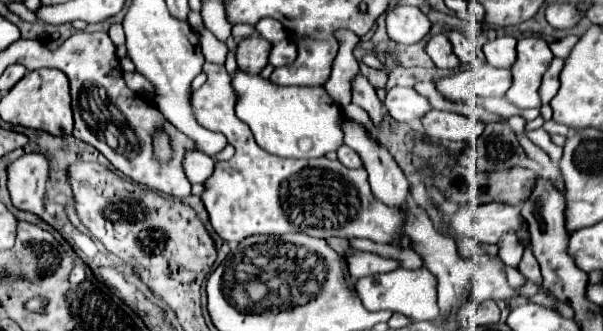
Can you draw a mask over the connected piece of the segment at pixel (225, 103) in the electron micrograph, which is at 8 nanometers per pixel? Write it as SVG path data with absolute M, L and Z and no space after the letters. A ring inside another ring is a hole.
M205 62L203 72L207 74L207 82L193 92L191 96L191 106L195 106L195 118L199 118L199 124L207 130L221 132L225 134L227 142L235 148L235 154L227 162L215 164L215 172L211 178L205 180L207 190L203 192L203 204L209 212L211 224L215 232L227 240L227 242L241 242L243 238L251 234L289 234L289 232L301 232L317 238L369 238L381 244L397 244L399 238L407 238L411 242L411 250L415 250L423 258L424 266L437 278L438 306L441 315L447 315L455 306L462 306L467 303L469 280L475 274L475 264L461 258L457 254L457 244L455 240L443 238L437 234L433 228L433 222L429 214L417 206L409 204L407 208L397 208L397 206L387 206L381 204L373 194L371 186L367 182L367 172L363 168L351 170L343 166L339 160L329 160L325 156L315 158L315 160L293 160L293 158L279 158L263 148L257 146L253 140L251 130L235 116L235 92L231 88L231 78L225 70L225 66Z

